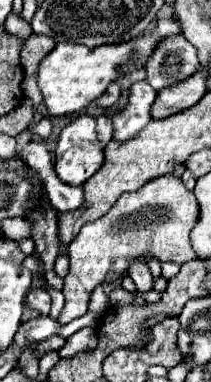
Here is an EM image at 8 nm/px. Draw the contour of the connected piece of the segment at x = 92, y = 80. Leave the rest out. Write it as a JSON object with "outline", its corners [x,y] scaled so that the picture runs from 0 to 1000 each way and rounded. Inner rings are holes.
{"outline":[[[768,47],[749,52],[711,94],[616,105],[616,115],[521,115],[521,120],[464,120],[464,126],[417,126],[398,115],[332,115],[332,110],[265,115],[265,126],[180,173],[180,230],[199,241],[227,298],[246,309],[275,309],[275,304],[313,304],[313,298],[398,288],[408,277],[427,277],[427,267],[445,267],[502,241],[512,220],[569,199],[569,183],[578,194],[607,194],[645,178],[673,178],[730,115],[749,115],[768,94],[806,94],[844,84],[853,73],[834,52]]]}

